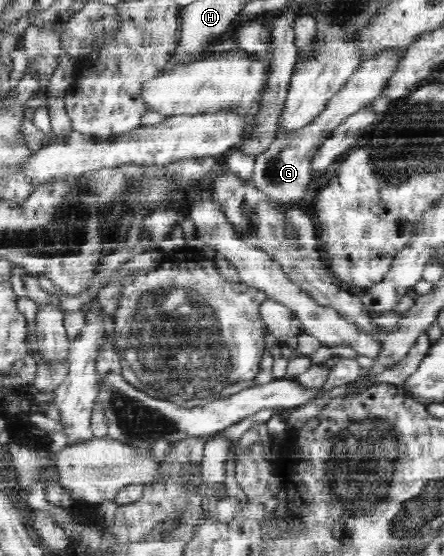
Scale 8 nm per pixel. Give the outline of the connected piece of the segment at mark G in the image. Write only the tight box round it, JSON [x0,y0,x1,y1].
[250,46,400,206]

